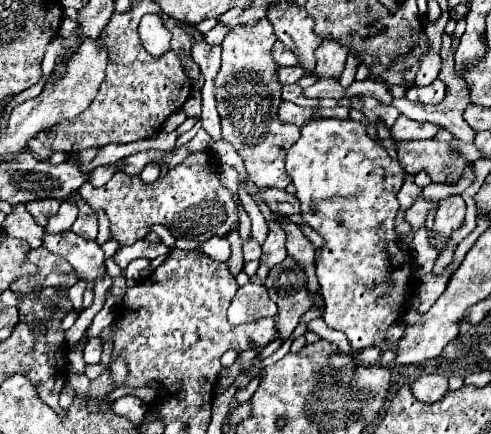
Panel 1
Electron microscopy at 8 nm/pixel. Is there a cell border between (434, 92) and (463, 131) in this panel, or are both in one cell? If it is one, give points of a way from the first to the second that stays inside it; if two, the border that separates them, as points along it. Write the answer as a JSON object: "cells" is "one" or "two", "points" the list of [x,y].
{"cells":"two","points":[[405,97],[409,101],[417,102],[418,104],[438,105],[445,98],[447,90],[447,86],[445,85],[445,83],[441,79],[438,79]]}

